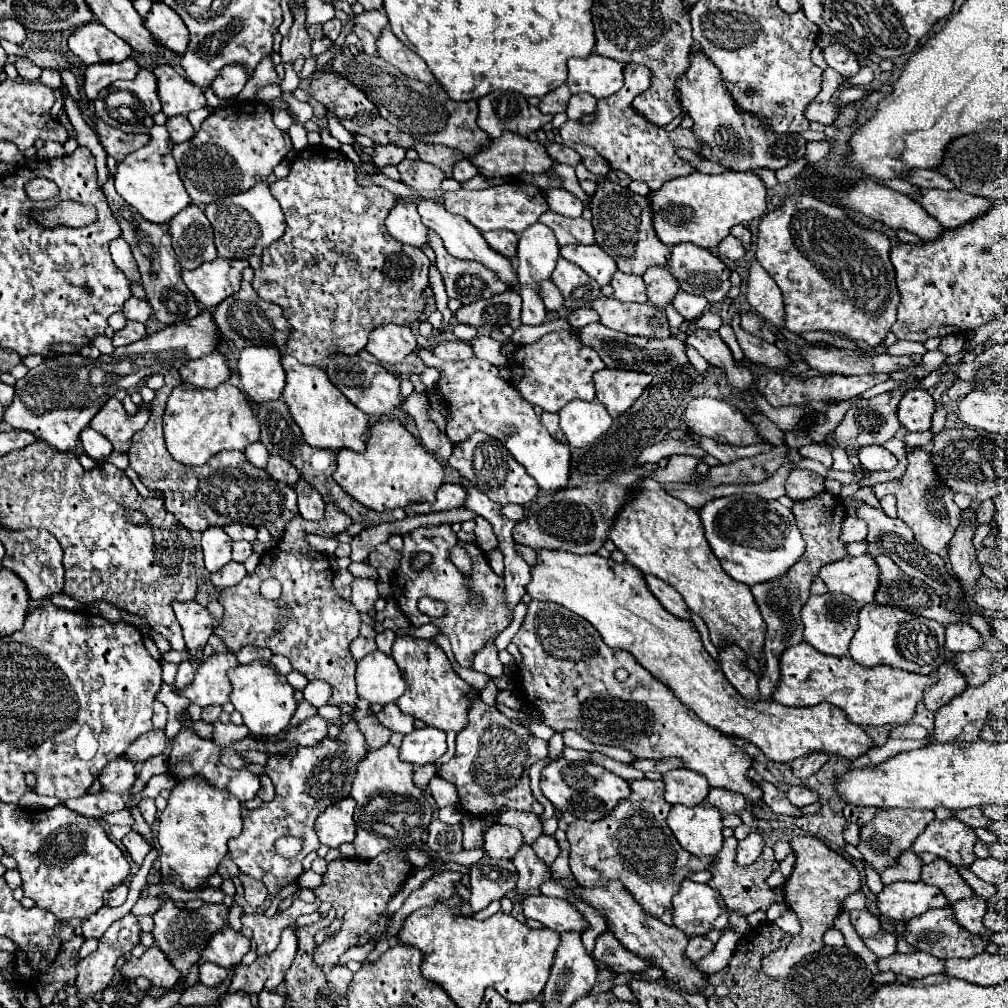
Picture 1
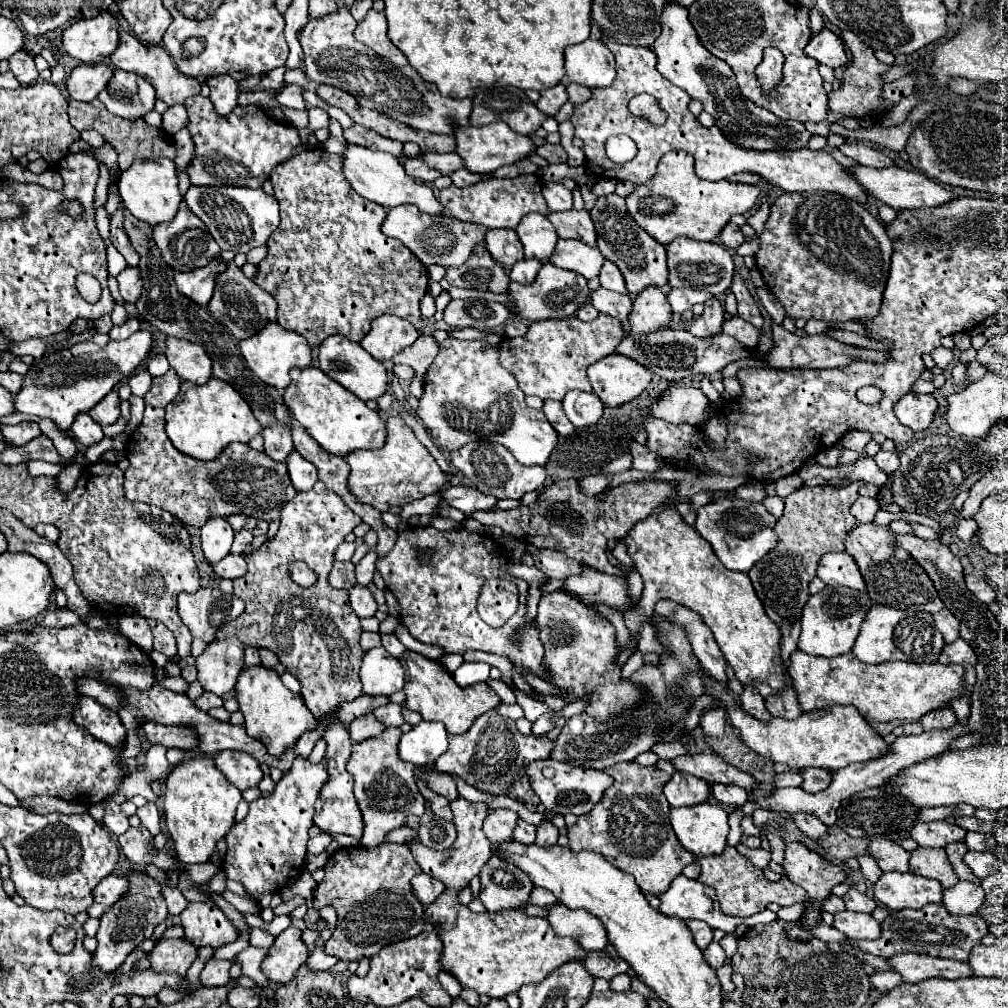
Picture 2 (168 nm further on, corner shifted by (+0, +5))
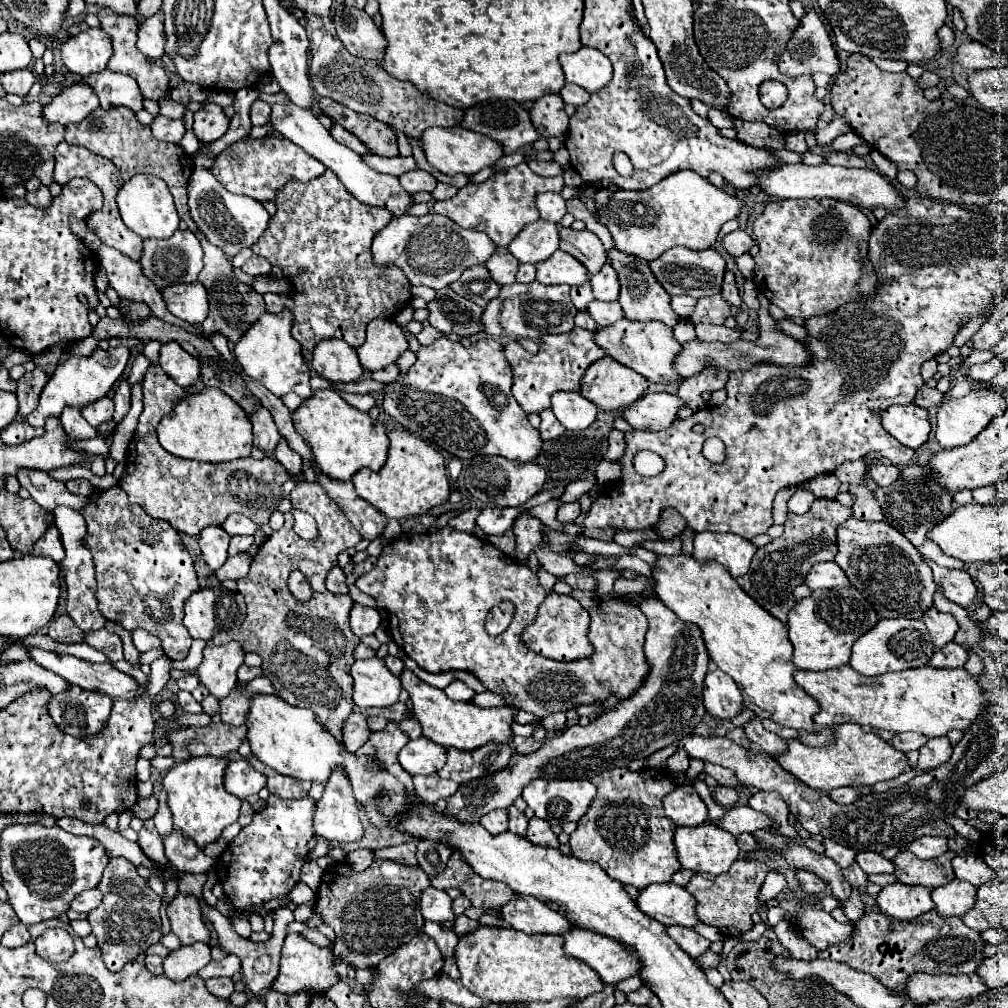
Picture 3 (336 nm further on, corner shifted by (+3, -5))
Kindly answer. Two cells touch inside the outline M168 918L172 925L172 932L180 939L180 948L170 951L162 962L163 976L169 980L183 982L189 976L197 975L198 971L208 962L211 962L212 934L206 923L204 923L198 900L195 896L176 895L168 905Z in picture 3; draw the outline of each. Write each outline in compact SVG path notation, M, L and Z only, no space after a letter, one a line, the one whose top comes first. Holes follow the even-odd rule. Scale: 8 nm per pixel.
M176 895L168 905L168 918L172 932L180 939L181 945L204 942L211 945L212 934L204 923L198 900L195 896Z
M204 942L181 945L164 958L163 976L172 981L183 982L189 976L197 975L208 962L211 962L211 945Z

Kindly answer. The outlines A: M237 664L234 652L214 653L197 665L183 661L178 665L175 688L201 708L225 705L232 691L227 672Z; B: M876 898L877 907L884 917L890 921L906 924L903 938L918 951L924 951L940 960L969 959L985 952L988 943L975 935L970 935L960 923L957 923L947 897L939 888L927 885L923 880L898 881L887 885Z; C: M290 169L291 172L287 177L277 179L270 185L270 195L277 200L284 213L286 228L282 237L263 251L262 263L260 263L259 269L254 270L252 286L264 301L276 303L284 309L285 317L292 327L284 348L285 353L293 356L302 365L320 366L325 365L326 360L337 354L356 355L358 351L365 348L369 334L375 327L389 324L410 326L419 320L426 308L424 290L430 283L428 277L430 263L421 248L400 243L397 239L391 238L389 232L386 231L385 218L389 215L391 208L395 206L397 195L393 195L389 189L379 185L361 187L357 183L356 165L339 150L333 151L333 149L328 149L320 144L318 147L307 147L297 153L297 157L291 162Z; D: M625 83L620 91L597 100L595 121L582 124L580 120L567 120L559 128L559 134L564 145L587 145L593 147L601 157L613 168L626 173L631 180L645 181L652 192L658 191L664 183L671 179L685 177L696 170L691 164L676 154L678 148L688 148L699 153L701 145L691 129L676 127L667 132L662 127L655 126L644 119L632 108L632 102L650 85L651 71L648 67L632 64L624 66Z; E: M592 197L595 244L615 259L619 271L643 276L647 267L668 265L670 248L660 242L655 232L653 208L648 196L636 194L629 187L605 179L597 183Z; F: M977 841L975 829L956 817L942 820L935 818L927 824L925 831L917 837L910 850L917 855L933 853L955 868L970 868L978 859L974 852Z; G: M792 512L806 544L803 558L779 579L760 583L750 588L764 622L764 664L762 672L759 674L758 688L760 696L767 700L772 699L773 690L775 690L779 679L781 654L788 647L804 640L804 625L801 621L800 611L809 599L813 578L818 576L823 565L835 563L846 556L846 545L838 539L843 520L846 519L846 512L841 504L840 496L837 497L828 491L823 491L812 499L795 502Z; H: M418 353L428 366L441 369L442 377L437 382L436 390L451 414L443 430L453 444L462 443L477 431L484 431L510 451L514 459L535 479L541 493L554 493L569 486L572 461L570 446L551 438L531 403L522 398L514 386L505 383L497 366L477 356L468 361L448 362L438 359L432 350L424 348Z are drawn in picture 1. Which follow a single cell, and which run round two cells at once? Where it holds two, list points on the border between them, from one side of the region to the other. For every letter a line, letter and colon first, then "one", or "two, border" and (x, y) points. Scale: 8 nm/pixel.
A: two, border (196, 665), (191, 681), (177, 690)
B: two, border (949, 905), (926, 910), (917, 917), (913, 917), (906, 924)
C: one
D: one
E: one
F: one
G: one
H: one

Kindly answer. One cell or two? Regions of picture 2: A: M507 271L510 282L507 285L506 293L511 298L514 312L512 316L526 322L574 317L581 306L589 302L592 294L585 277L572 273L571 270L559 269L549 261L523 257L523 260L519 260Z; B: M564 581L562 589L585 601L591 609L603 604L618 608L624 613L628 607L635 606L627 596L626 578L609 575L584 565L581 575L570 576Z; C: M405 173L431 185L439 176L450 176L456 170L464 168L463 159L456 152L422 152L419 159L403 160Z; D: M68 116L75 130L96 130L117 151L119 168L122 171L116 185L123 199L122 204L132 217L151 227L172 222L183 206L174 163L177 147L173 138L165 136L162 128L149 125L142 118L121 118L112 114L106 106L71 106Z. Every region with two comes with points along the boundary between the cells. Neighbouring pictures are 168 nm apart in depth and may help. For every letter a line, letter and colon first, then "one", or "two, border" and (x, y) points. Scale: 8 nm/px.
A: two, border (544, 261), (534, 279), (529, 283), (510, 281)
B: one
C: two, border (419, 160), (434, 167), (442, 174)
D: two, border (173, 160), (167, 157), (138, 158), (122, 171)

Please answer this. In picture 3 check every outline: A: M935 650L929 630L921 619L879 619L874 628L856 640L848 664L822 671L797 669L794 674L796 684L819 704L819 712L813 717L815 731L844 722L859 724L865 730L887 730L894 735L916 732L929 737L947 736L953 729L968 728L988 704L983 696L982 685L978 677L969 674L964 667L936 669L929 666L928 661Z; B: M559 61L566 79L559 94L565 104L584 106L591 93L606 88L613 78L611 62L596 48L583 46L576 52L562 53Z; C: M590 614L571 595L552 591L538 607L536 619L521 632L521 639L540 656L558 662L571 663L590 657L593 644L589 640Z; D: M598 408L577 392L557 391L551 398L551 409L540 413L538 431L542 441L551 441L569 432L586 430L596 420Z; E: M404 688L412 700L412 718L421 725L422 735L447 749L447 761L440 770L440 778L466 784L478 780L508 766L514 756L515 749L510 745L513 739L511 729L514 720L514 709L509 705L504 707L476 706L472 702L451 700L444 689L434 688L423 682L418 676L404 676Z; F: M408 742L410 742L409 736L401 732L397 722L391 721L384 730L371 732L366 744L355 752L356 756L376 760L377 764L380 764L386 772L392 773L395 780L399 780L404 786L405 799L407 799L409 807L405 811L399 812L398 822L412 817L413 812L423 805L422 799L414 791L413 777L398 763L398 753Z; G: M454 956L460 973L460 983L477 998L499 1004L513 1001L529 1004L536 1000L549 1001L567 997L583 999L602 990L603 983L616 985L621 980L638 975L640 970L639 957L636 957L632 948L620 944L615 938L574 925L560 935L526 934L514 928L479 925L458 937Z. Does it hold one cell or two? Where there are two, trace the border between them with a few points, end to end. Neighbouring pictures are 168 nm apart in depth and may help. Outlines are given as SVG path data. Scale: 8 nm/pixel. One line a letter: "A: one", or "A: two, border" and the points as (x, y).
A: two, border (849, 662), (858, 672), (866, 676), (927, 665)
B: two, border (566, 83), (571, 82), (580, 85), (590, 93)
C: one
D: two, border (551, 409), (551, 412), (566, 431)
E: two, border (509, 743), (487, 742), (472, 749), (459, 749), (450, 746), (446, 748)
F: one
G: two, border (558, 935), (563, 939), (562, 948), (568, 954), (587, 963), (603, 982)

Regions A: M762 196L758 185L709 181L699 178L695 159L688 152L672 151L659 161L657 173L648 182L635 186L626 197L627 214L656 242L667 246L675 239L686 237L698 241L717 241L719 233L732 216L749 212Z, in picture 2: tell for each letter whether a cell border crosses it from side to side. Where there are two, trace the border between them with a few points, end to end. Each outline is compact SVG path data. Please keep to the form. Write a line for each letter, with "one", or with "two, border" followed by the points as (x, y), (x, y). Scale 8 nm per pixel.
A: one

